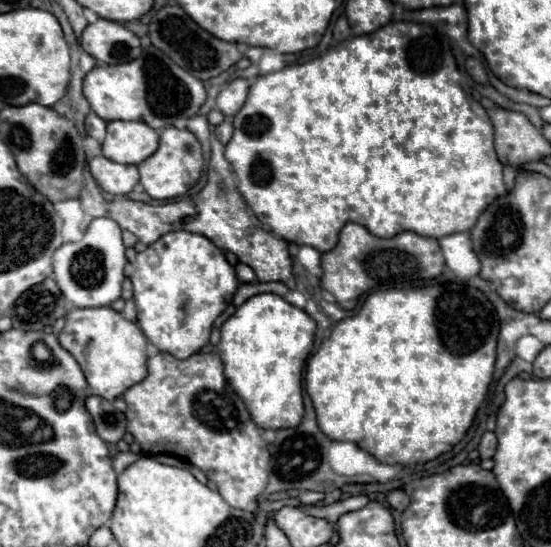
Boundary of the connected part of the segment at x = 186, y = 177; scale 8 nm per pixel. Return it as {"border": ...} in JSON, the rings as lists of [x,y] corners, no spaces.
{"border":[[[167,126],[165,130],[161,130],[161,140],[159,140],[157,152],[153,156],[149,156],[147,160],[143,160],[137,168],[141,174],[139,182],[143,184],[145,192],[153,200],[169,200],[169,198],[183,196],[201,178],[201,170],[203,170],[201,144],[189,130],[179,130],[179,128]]]}

